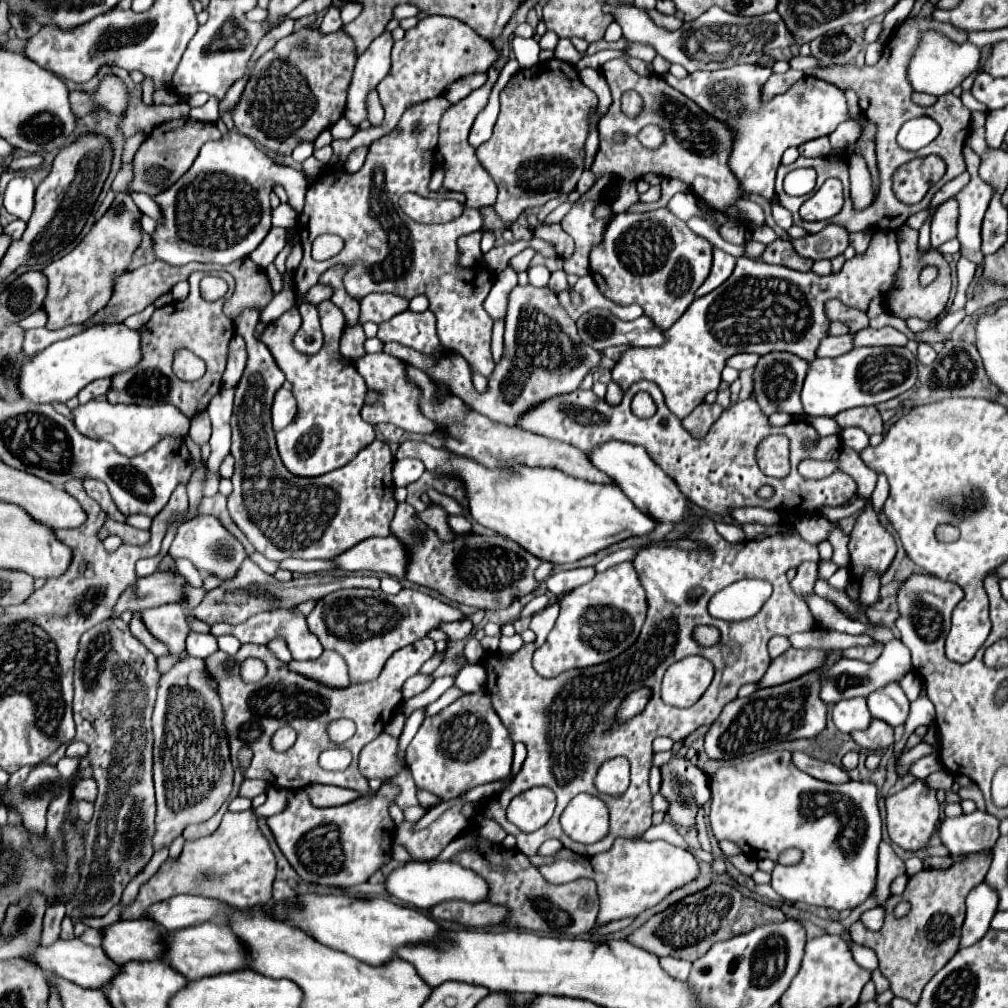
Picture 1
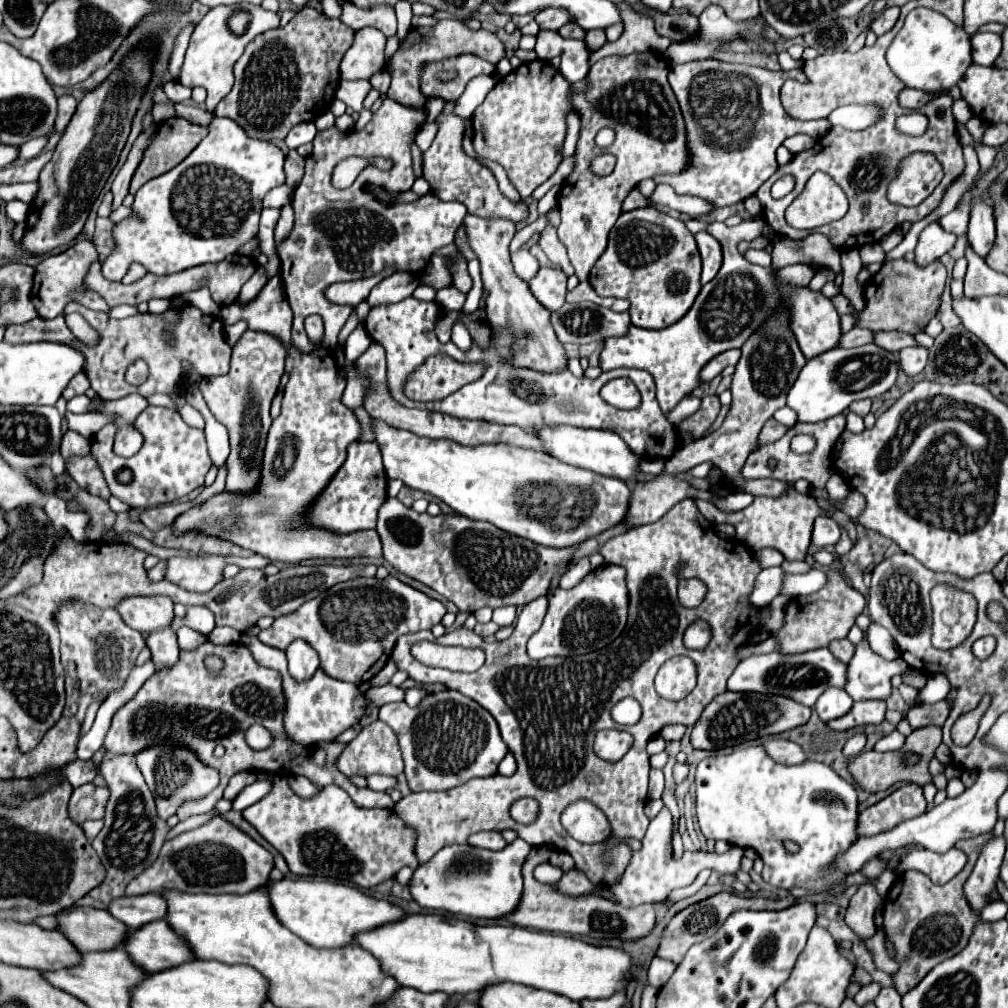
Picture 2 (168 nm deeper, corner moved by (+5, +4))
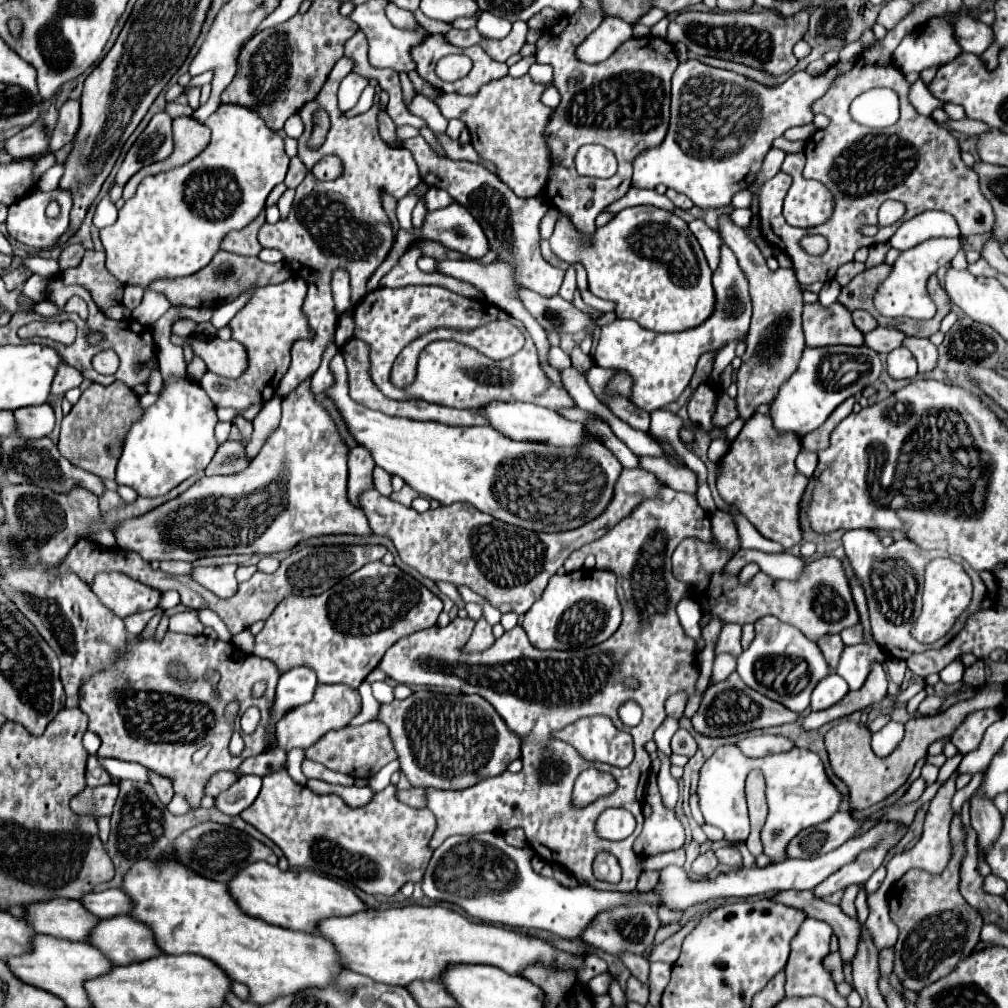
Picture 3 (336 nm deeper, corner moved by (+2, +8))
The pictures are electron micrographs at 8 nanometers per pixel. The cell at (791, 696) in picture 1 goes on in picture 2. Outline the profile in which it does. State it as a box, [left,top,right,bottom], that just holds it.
[691,691,811,751]

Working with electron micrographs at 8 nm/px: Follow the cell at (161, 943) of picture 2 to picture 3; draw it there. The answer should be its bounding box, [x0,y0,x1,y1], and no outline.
[88,915,162,965]

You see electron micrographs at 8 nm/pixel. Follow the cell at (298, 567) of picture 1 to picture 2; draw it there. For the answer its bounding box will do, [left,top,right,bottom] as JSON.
[165,553,257,593]

